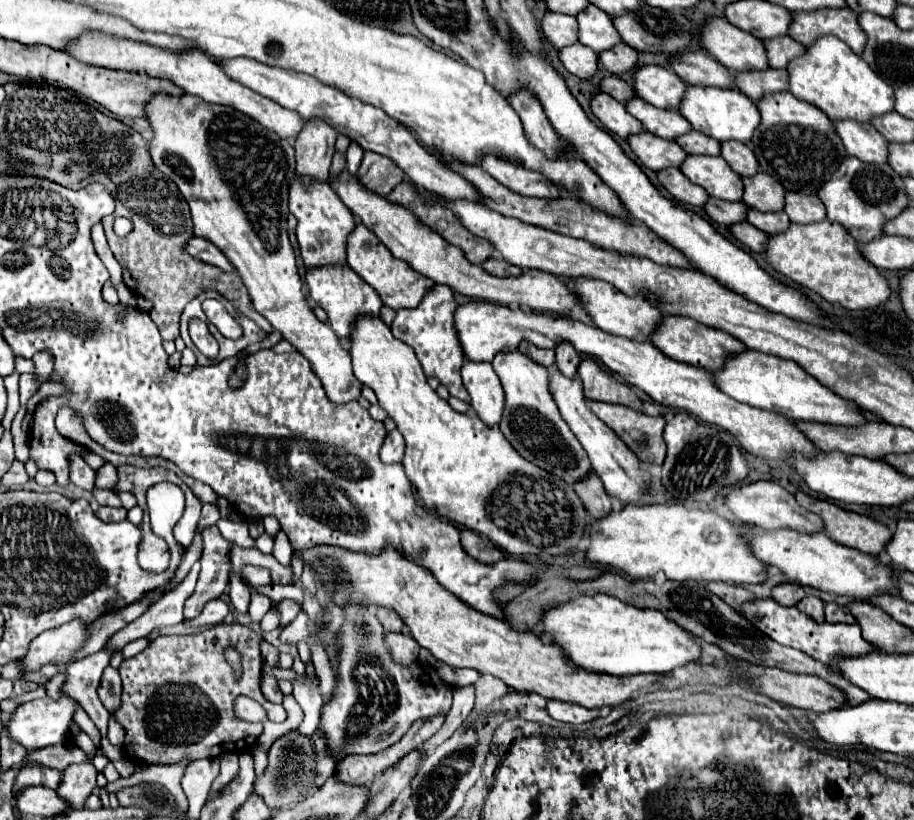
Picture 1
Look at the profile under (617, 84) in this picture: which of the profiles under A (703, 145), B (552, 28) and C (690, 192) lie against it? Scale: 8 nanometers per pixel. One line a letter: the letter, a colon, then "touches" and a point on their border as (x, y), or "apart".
A: apart
B: apart
C: apart

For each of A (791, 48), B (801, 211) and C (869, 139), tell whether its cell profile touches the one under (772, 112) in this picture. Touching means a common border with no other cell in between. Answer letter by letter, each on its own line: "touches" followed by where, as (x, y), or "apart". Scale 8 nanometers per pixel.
A: apart
B: touches (801, 193)
C: touches (840, 138)

